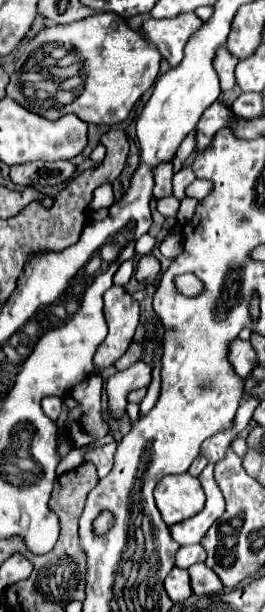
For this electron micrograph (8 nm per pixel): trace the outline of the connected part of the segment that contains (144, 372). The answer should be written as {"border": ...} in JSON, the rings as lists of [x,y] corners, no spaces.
{"border":[[[136,361],[134,365],[130,365],[128,369],[124,371],[118,371],[114,373],[108,383],[106,383],[106,391],[108,391],[108,411],[110,411],[110,417],[116,419],[116,417],[122,417],[124,411],[126,411],[126,395],[132,391],[132,389],[138,389],[138,387],[148,387],[150,385],[150,365],[146,361]]]}

